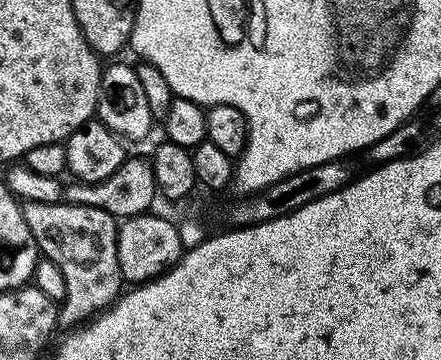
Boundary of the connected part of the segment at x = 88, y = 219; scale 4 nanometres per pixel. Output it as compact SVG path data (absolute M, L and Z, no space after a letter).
M31 202L21 204L23 218L27 218L27 230L37 243L37 251L63 274L65 298L60 305L57 322L69 330L105 311L123 291L119 270L119 246L117 245L118 217L86 204L52 204Z

